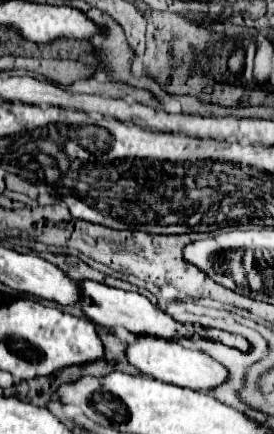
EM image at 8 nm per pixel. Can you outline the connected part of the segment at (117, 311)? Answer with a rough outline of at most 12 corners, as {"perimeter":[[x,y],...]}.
{"perimeter":[[80,281],[84,315],[164,339],[208,335],[242,351],[232,333],[180,325],[144,295]]}

